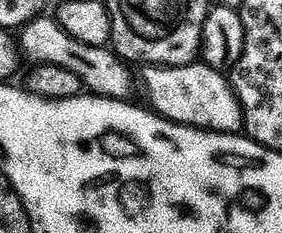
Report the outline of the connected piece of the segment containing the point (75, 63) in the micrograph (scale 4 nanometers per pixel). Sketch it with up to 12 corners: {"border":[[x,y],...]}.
{"border":[[58,18],[17,35],[28,64],[73,73],[90,94],[128,98],[128,64],[107,47],[73,41]]}

